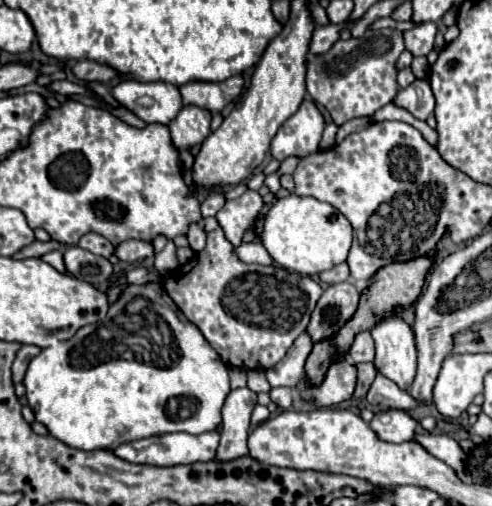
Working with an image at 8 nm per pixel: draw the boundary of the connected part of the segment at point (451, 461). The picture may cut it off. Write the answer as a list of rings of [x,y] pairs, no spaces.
[[[425,433],[425,435],[415,435],[415,441],[421,443],[433,457],[445,461],[453,471],[461,471],[463,469],[465,453],[457,445],[457,441],[451,439],[449,435]]]

